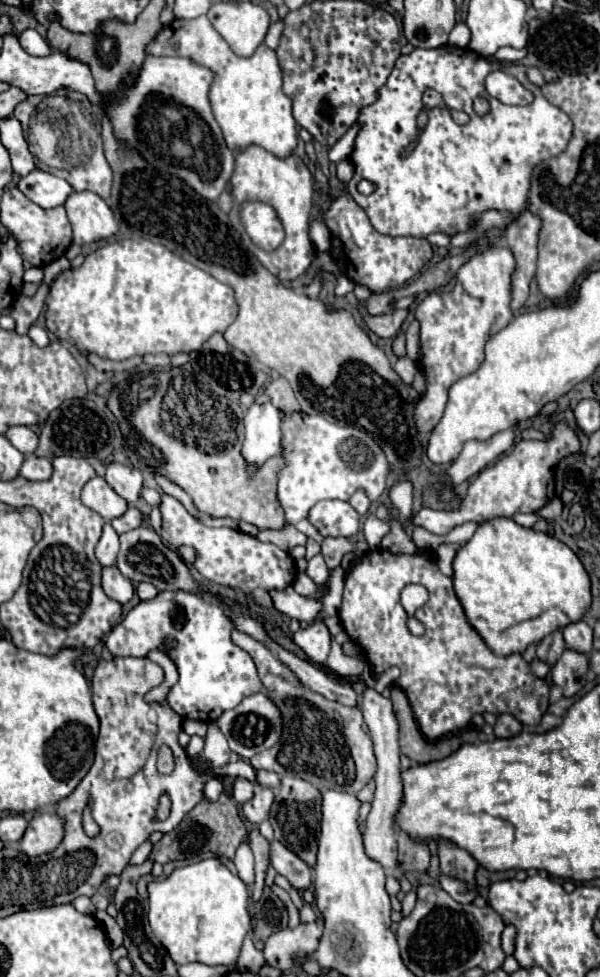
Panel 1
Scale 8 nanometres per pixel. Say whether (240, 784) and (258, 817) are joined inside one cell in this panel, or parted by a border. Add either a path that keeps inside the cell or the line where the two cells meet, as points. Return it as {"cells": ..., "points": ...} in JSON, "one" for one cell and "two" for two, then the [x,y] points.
{"cells":"two","points":[[239,806],[243,805],[245,802],[248,802],[249,800],[251,800],[251,798],[253,798],[257,786]]}

